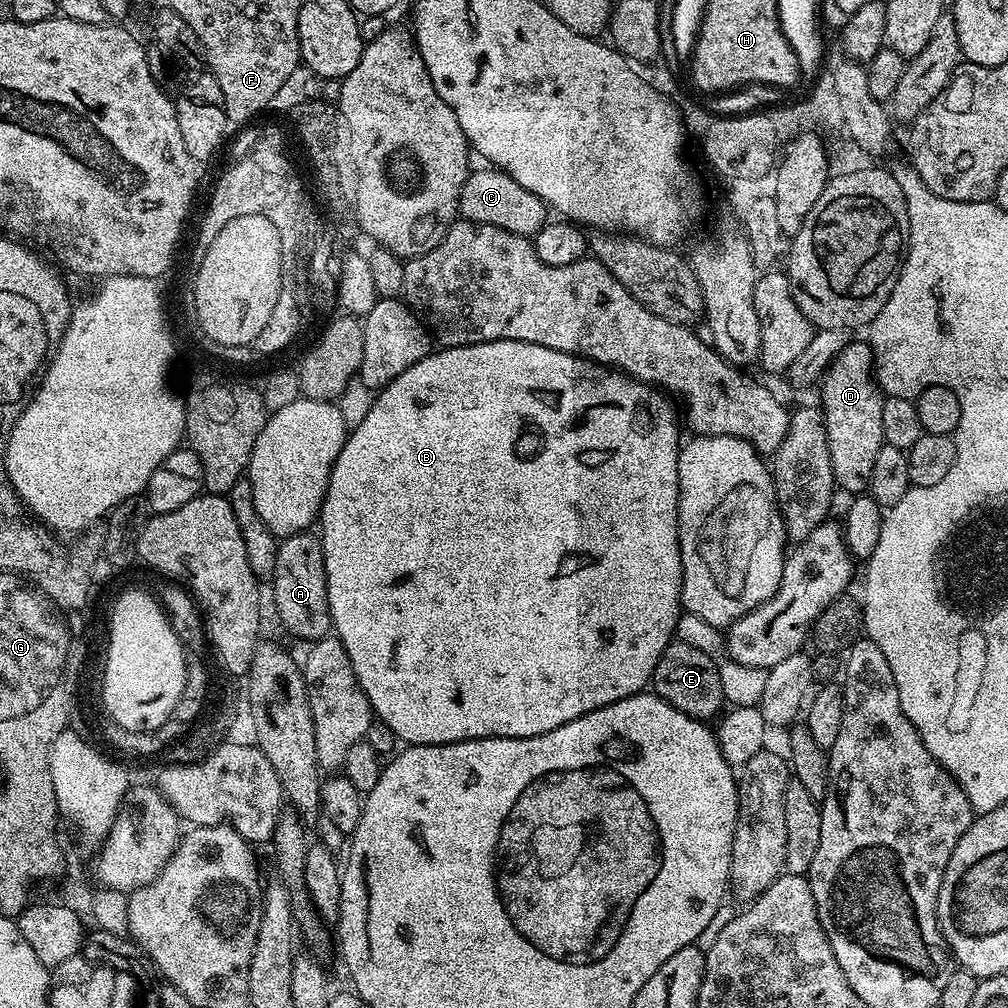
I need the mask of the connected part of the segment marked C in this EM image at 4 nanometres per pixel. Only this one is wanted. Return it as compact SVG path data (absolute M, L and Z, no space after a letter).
M480 166L477 170L469 171L466 182L460 191L459 219L469 220L475 224L498 226L502 230L510 230L510 234L535 238L538 230L549 223L550 209L538 194L530 194L526 186L514 182L510 174L501 172L491 166Z

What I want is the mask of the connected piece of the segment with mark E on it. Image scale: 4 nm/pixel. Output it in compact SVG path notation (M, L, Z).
M673 639L668 649L658 658L658 666L654 666L650 688L667 704L695 720L708 722L711 721L711 716L719 717L726 704L717 661L702 654L702 650L696 649L695 646L686 646L686 642L678 639Z

